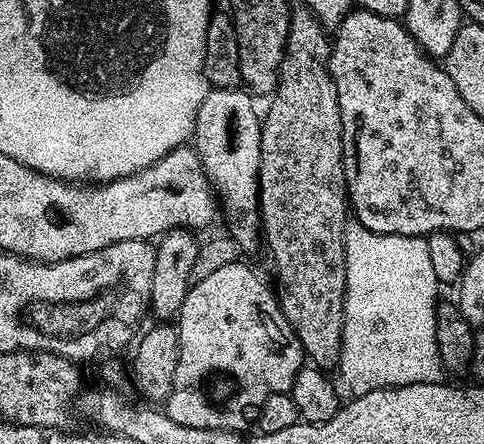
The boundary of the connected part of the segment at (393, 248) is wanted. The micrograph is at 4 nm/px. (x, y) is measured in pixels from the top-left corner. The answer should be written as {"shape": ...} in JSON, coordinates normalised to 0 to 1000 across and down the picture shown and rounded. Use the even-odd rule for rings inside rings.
{"shape":[[[742,502],[711,518],[715,556],[715,655],[711,658],[711,743],[698,838],[727,894],[746,894],[775,876],[816,867],[909,863],[921,833],[905,800],[905,764],[897,745],[905,635],[888,595],[888,556],[872,534],[775,525]]]}

